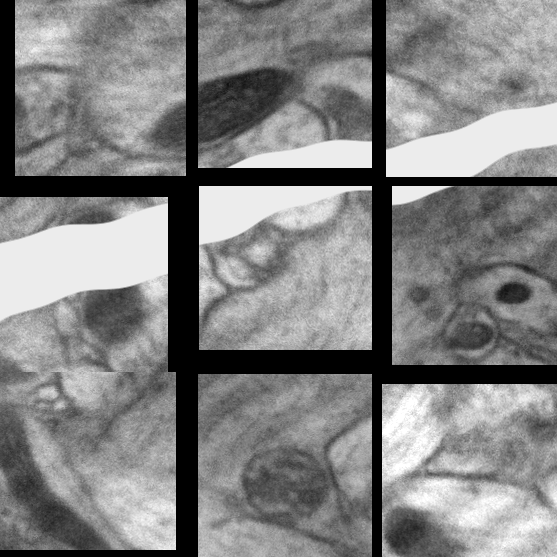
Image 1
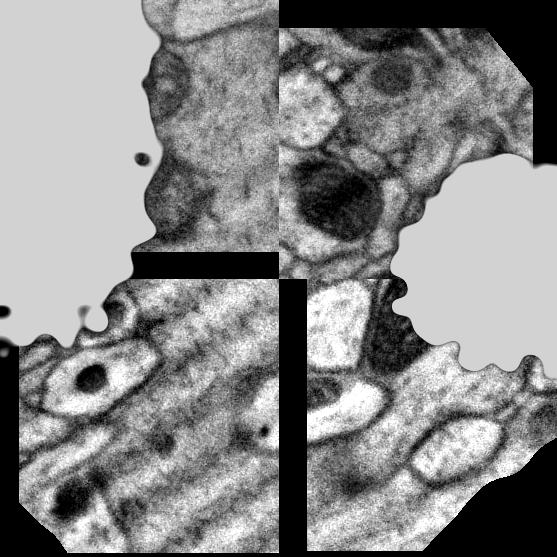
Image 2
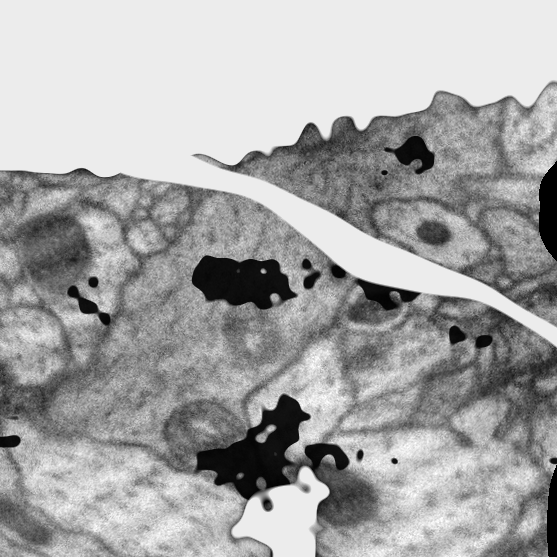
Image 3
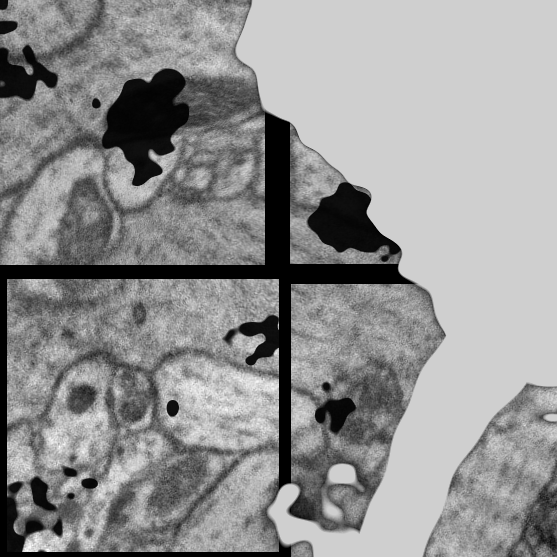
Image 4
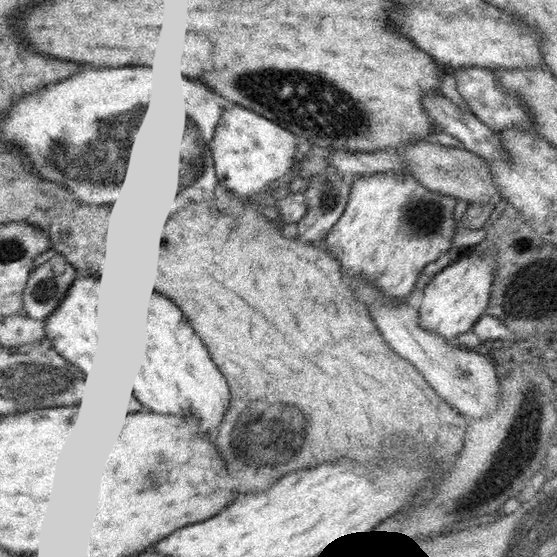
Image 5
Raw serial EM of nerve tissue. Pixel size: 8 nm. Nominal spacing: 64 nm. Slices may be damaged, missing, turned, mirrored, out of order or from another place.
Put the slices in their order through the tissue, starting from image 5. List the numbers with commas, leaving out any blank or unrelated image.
5, 4, 1, 3, 2

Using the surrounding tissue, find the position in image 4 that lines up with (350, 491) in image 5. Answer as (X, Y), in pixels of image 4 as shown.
(525, 439)

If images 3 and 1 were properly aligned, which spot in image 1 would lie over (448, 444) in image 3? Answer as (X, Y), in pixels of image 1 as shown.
(534, 503)

